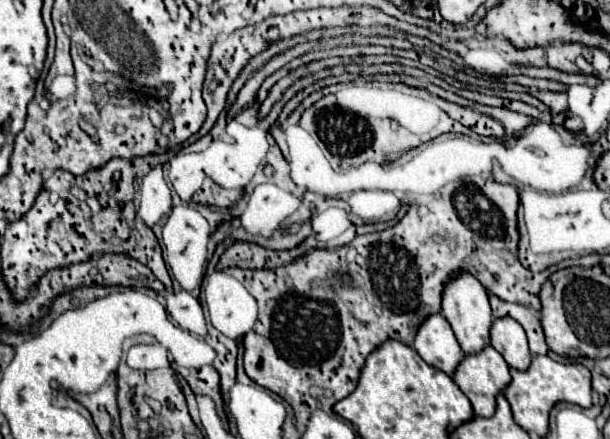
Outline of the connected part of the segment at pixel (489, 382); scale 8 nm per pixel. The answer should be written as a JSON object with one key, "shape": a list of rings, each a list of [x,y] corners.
{"shape":[[[492,348],[466,356],[454,376],[458,388],[468,396],[476,416],[490,418],[496,412],[496,396],[510,384],[510,366]]]}

